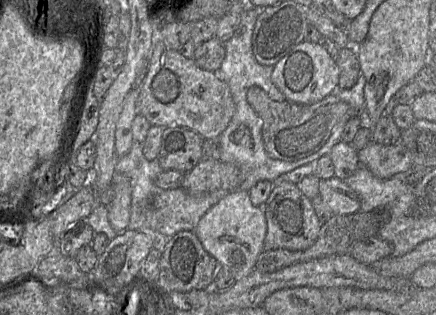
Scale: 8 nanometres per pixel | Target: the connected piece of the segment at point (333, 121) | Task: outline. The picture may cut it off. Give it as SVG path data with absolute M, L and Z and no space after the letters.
M258 86L247 90L247 102L263 122L262 141L267 155L275 160L294 162L318 152L328 141L339 121L361 114L342 101L336 93L312 104L274 101Z

